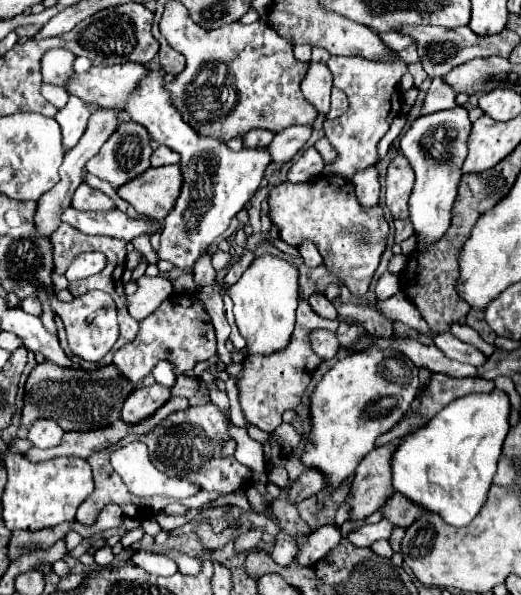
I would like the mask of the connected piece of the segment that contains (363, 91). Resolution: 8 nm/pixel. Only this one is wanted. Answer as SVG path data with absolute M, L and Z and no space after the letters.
M329 57L327 67L333 73L333 85L347 95L349 109L345 115L341 115L337 119L325 119L325 123L323 123L325 137L331 141L331 145L339 153L337 161L327 165L323 173L347 175L347 179L351 179L351 175L355 175L355 171L363 171L363 169L367 169L379 161L377 143L387 133L391 121L397 117L397 113L401 109L401 97L399 97L397 87L399 87L399 79L407 71L407 65L401 59L383 59L381 61L381 59L365 59L365 57Z

